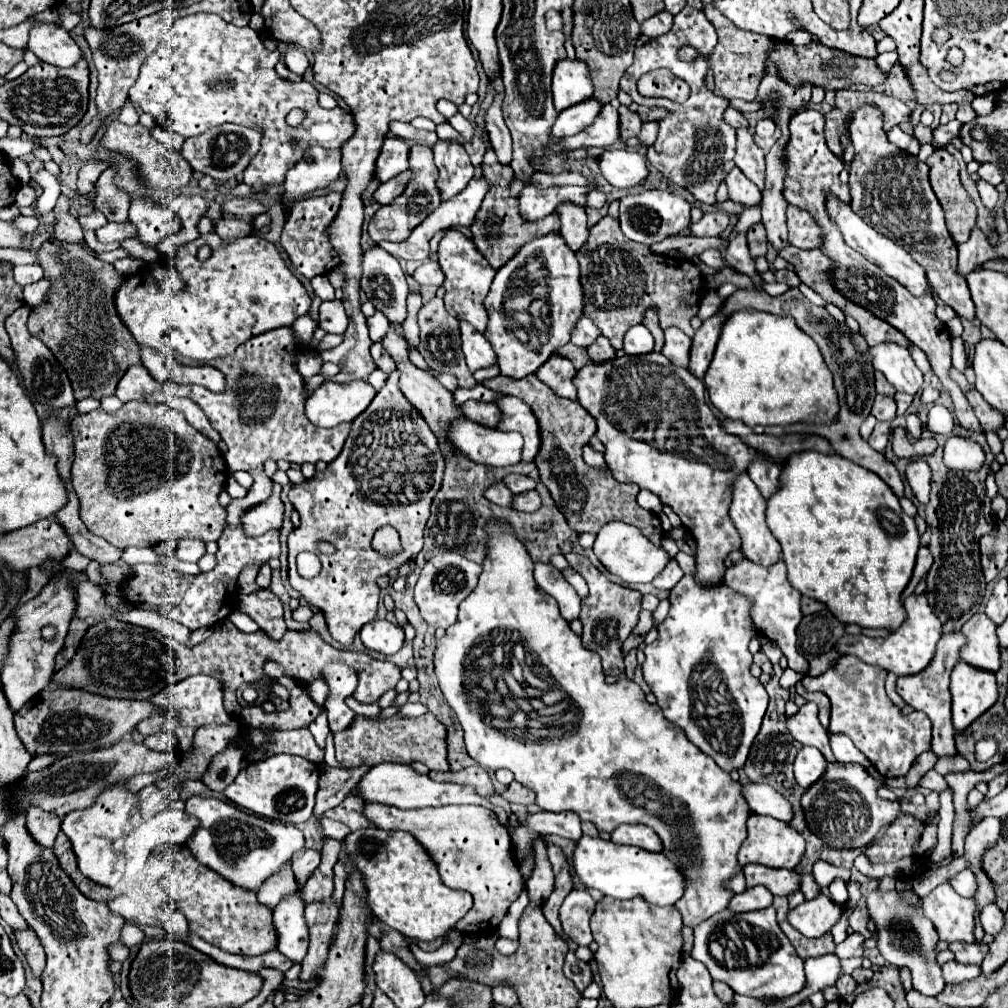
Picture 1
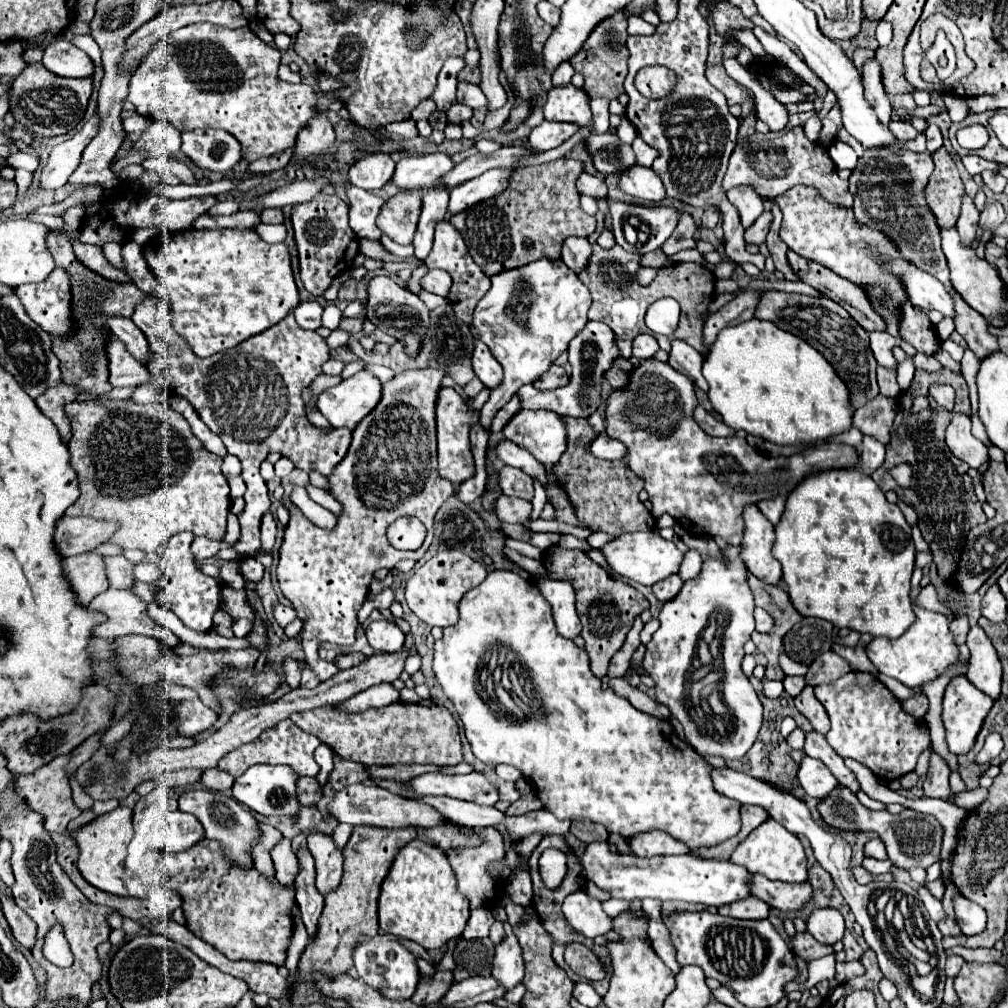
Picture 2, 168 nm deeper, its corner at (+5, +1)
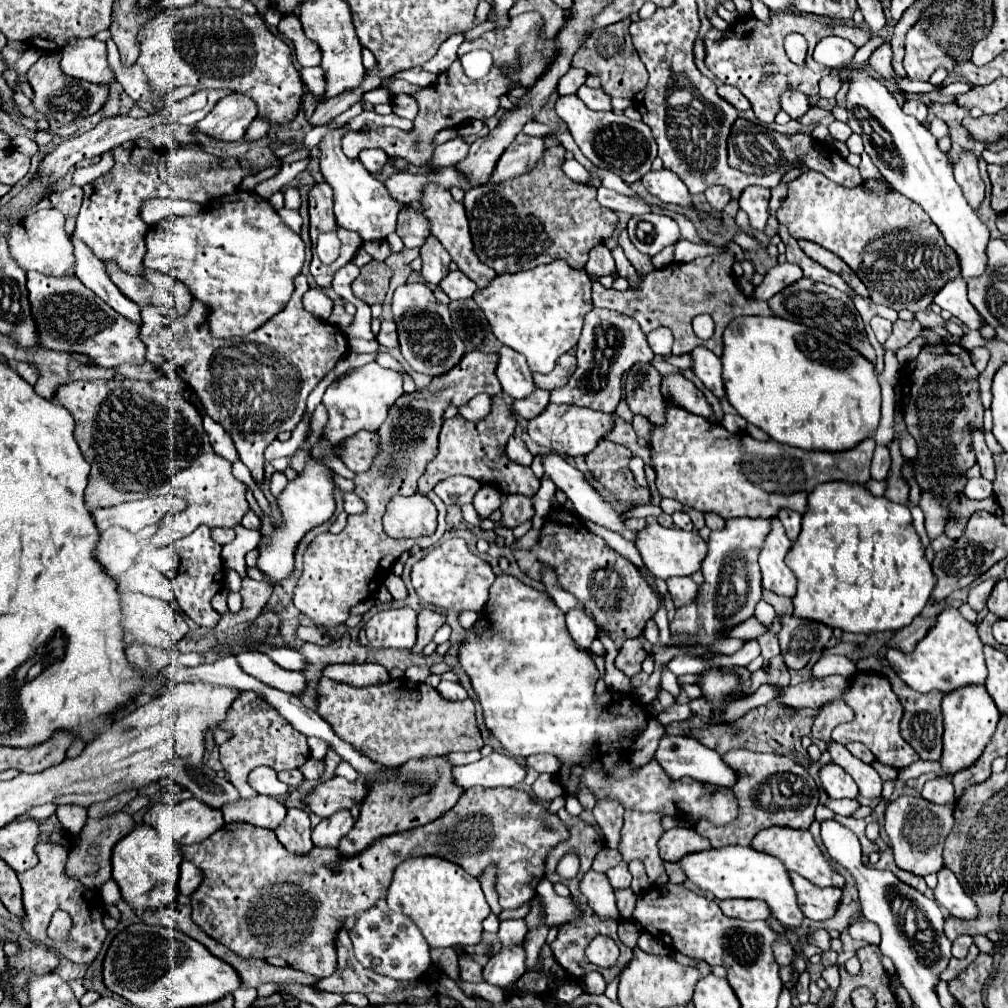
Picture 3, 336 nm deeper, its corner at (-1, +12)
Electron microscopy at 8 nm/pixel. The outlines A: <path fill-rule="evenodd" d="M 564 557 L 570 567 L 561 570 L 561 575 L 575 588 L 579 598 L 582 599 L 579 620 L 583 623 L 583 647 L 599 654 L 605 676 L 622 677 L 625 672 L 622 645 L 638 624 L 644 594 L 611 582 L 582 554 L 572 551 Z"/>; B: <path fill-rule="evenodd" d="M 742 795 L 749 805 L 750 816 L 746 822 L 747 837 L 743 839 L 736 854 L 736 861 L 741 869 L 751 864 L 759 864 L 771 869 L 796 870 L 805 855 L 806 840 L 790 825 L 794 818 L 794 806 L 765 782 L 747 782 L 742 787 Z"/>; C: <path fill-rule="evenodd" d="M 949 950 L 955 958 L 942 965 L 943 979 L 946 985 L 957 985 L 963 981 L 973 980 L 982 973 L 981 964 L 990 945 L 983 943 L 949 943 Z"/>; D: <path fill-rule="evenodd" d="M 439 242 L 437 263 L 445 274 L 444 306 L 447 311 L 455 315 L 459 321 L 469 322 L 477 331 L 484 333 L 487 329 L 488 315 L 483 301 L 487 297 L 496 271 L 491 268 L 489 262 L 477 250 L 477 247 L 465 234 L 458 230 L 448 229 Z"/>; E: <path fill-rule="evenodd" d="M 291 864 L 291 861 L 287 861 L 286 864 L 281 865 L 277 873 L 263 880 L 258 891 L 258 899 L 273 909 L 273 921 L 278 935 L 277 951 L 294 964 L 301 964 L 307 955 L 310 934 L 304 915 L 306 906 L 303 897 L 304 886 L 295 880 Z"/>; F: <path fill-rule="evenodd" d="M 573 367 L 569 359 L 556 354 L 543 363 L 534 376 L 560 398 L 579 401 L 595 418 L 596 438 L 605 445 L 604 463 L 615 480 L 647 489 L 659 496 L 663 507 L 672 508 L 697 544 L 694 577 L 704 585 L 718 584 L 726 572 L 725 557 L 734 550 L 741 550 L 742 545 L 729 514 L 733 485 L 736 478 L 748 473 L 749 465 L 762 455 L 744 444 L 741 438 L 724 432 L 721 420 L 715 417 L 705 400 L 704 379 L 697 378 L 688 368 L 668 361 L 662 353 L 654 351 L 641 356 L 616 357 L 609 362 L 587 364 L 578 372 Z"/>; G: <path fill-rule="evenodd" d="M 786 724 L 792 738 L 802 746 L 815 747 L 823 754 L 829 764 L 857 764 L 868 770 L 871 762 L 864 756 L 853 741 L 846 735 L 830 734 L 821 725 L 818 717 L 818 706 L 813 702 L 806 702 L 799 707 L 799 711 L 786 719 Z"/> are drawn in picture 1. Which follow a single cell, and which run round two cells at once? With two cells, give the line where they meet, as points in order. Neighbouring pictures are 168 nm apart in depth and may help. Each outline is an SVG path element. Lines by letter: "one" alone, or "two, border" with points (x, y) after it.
A: two, border (570, 567), (580, 575), (587, 586), (587, 594), (583, 599)
B: two, border (750, 813), (767, 815), (789, 824)
C: two, border (953, 959), (963, 963), (976, 964), (979, 967)
D: one
E: two, border (296, 881), (295, 888), (273, 909)
F: two, border (576, 371), (573, 382), (577, 390), (578, 400)
G: two, border (830, 734), (829, 745), (832, 754), (838, 760)

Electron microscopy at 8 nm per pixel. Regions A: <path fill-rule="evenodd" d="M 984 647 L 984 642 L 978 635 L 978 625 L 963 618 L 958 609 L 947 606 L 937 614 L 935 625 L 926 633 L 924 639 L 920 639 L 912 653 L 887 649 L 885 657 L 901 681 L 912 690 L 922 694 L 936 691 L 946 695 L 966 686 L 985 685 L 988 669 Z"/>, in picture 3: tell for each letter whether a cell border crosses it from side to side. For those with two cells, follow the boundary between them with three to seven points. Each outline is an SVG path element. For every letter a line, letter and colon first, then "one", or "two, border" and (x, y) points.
A: one

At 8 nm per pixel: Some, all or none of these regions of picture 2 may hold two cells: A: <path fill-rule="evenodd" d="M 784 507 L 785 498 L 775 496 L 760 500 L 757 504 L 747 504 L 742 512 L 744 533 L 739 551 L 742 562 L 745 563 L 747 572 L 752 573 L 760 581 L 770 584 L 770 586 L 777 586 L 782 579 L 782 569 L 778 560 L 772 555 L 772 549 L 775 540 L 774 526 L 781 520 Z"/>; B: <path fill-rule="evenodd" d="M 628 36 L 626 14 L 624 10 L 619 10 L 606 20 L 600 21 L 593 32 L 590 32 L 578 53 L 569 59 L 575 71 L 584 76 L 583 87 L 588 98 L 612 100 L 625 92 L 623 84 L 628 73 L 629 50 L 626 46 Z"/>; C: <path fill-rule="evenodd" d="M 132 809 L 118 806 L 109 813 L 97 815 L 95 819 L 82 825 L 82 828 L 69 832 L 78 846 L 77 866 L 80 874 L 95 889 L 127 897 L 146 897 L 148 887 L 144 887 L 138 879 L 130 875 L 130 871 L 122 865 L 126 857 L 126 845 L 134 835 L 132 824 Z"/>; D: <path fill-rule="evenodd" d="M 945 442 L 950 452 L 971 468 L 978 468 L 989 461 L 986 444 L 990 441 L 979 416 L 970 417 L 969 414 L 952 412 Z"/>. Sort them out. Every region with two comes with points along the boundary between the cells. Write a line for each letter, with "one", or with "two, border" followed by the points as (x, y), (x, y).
A: two, border (757, 504), (757, 508), (774, 525)
B: one
C: one
D: two, border (971, 417), (971, 433), (985, 444)

